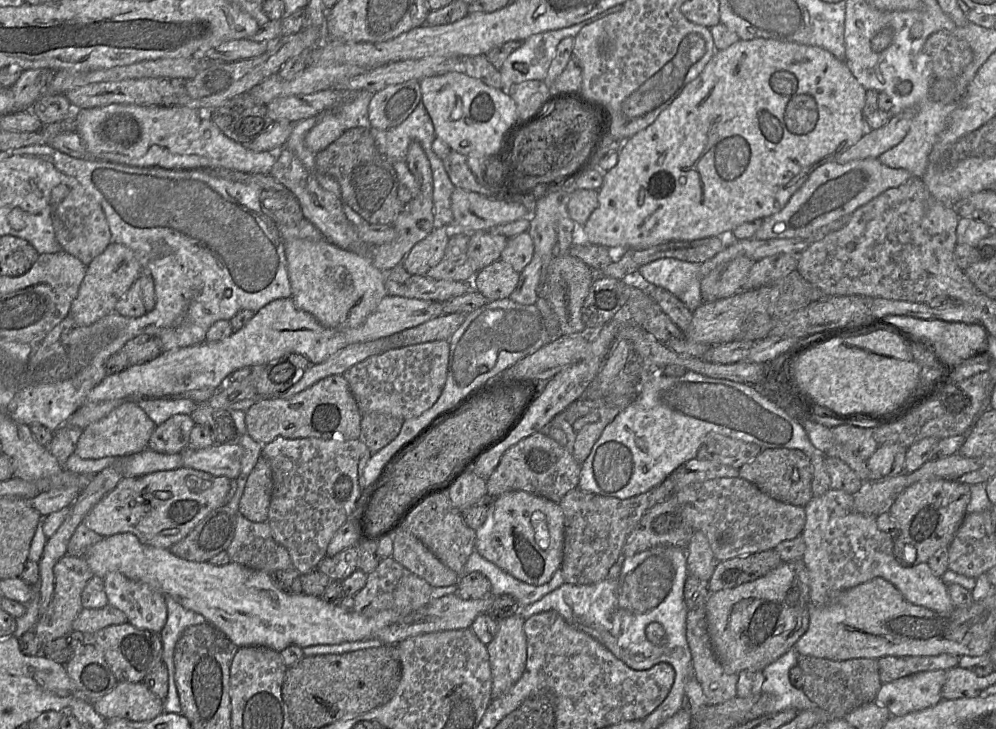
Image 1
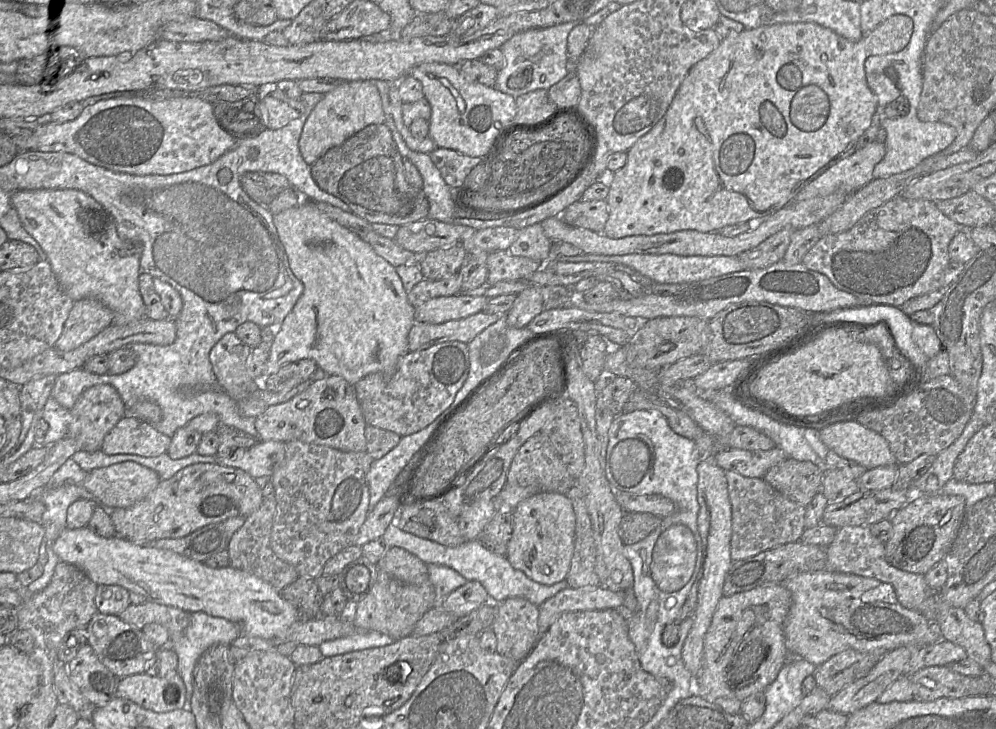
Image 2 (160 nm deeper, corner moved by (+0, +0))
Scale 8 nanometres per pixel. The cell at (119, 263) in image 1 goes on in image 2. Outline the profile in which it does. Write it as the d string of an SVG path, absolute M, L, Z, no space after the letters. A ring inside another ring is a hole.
M94 298L73 303L62 333L54 346L61 351L74 350L113 323L112 311Z

